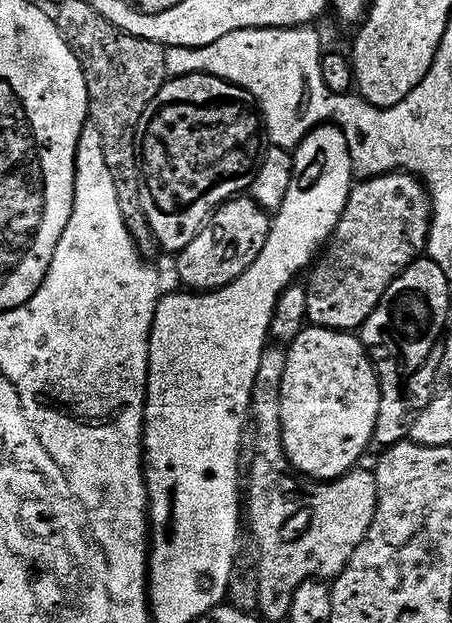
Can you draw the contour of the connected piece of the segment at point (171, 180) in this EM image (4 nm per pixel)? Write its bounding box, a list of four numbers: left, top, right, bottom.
[137,72,263,254]

